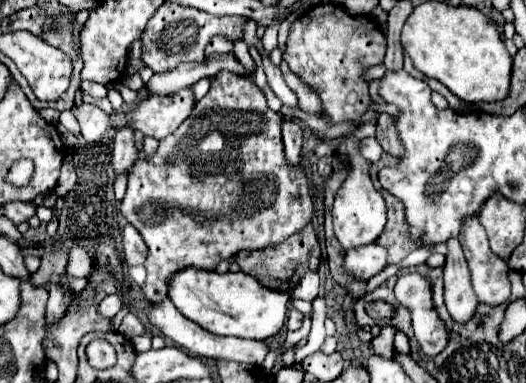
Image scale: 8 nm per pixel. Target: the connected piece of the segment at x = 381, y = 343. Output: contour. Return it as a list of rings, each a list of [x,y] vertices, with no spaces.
[[[386,326],[386,328],[382,328],[382,332],[380,332],[380,336],[376,336],[376,338],[372,338],[372,352],[374,354],[382,354],[382,358],[392,358],[392,338],[394,338],[394,334],[396,334],[396,330],[392,328],[392,326]]]

